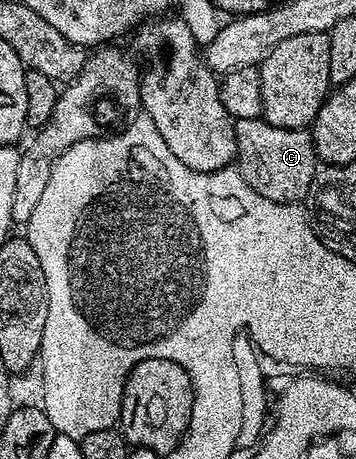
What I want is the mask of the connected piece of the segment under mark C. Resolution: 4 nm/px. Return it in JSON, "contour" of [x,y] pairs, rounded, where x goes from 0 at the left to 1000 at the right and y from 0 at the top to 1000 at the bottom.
{"contour":[[[680,257],[660,264],[663,275],[663,336],[669,342],[671,381],[688,403],[708,410],[736,431],[758,431],[784,444],[829,444],[851,438],[851,427],[879,416],[893,381],[893,342],[888,318],[876,307],[874,285],[848,279],[784,279],[756,270],[750,261],[733,257]]]}

